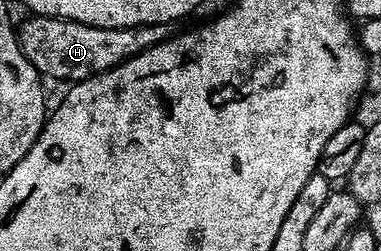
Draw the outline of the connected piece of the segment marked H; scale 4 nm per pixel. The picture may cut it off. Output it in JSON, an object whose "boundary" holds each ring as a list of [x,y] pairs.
{"boundary":[[[29,16],[25,23],[16,27],[17,39],[23,56],[31,60],[34,68],[46,79],[62,78],[65,84],[81,82],[84,78],[107,72],[123,64],[131,56],[165,42],[171,30],[164,22],[143,24],[131,28],[99,28],[91,24],[79,24],[66,18]]]}

